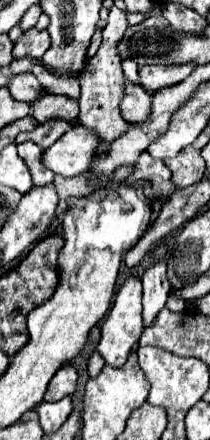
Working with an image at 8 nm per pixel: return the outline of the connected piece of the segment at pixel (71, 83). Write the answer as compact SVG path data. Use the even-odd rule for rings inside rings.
M33 66L31 70L41 85L48 88L53 94L69 94L71 98L79 98L78 78L59 78L50 72L43 72L43 66Z

